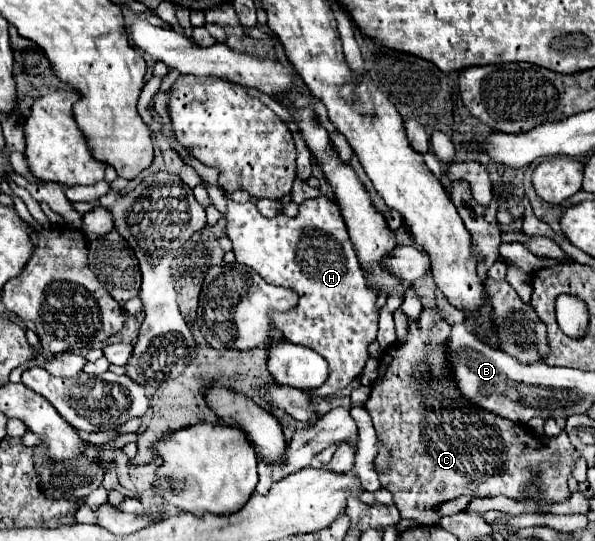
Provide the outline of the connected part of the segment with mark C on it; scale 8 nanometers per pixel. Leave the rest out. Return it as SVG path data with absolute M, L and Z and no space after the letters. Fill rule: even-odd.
M424 307L418 321L408 321L408 335L404 337L404 341L398 341L396 345L384 351L378 367L378 379L376 383L372 383L372 393L364 403L364 409L370 413L374 421L378 439L390 453L388 467L374 467L374 471L378 473L380 485L394 495L394 503L402 519L412 519L420 525L434 523L434 507L450 501L450 493L476 497L506 495L510 499L524 501L522 491L530 481L534 481L542 491L534 499L548 503L566 501L570 497L566 481L572 475L574 467L574 461L570 457L574 453L574 447L568 435L562 431L558 437L548 439L548 445L544 445L538 441L534 433L520 429L520 425L510 423L508 419L502 419L490 411L482 411L482 407L474 407L474 403L464 399L450 379L452 365L448 361L446 351L450 323L436 315L438 309ZM548 453L558 453L560 461L556 465L552 465L552 461L546 463Z

